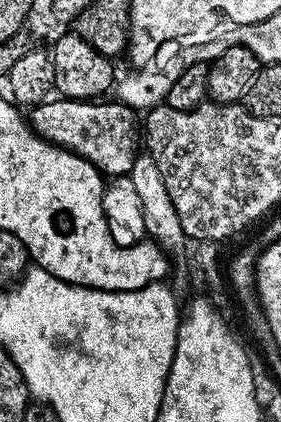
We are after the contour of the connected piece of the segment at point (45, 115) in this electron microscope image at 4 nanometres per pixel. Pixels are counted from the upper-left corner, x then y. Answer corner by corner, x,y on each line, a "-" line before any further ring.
47,98
29,109
28,123
40,139
92,162
103,177
129,176
140,155
135,109
121,102
102,103
106,102

